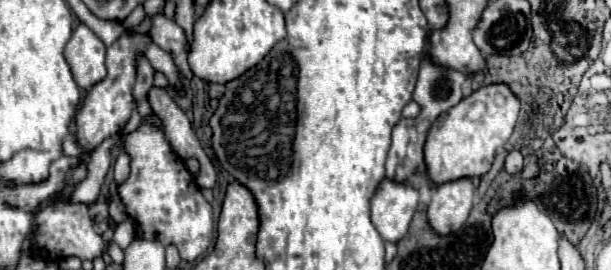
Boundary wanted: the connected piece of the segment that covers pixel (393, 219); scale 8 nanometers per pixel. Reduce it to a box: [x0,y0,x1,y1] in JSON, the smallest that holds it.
[372,178,418,242]

